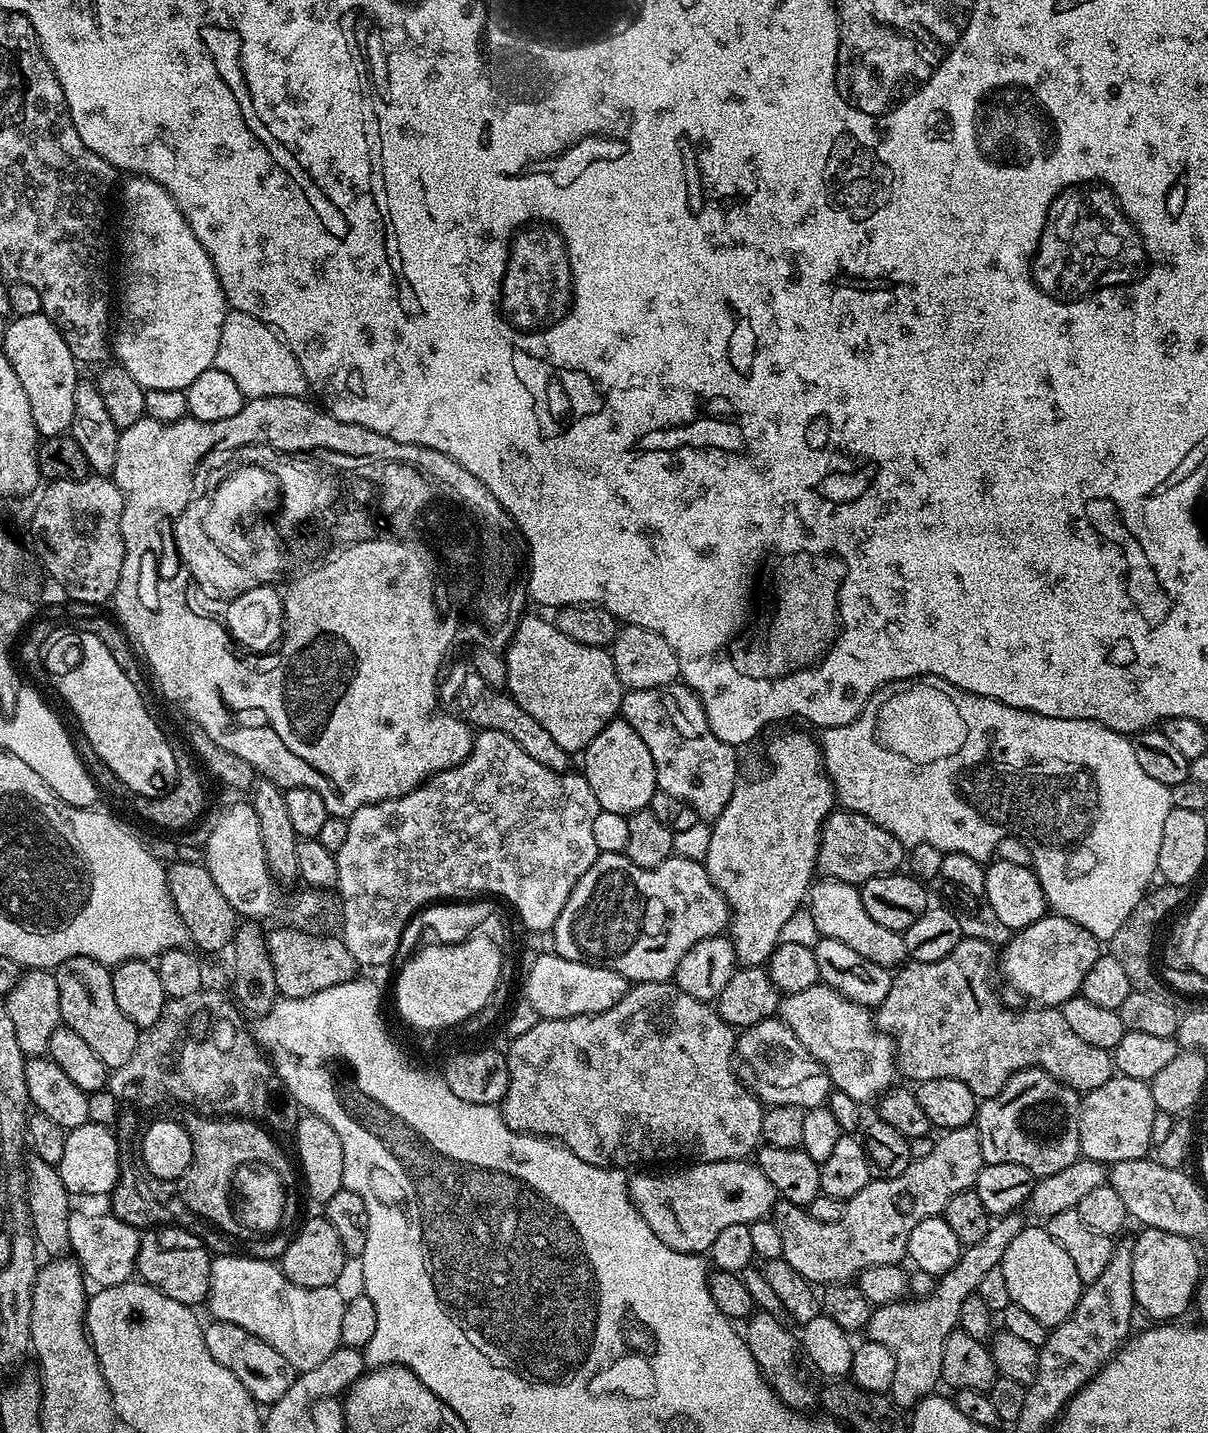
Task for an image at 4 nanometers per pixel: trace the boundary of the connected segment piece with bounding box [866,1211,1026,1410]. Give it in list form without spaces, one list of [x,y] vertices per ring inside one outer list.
[[[1014,1211],[1006,1216],[995,1217],[986,1234],[978,1242],[965,1247],[956,1265],[935,1281],[936,1289],[932,1296],[924,1296],[913,1304],[901,1302],[873,1307],[866,1336],[869,1341],[881,1343],[893,1352],[896,1361],[890,1399],[897,1408],[911,1409],[919,1400],[937,1391],[936,1383],[939,1385],[942,1380],[942,1346],[960,1323],[962,1302],[975,1293],[986,1270],[1000,1267],[1000,1259],[1002,1254],[1006,1254],[1006,1246],[1010,1246],[1010,1242],[1014,1242],[1014,1238],[1022,1234],[1026,1220],[1020,1215],[1019,1211]]]

